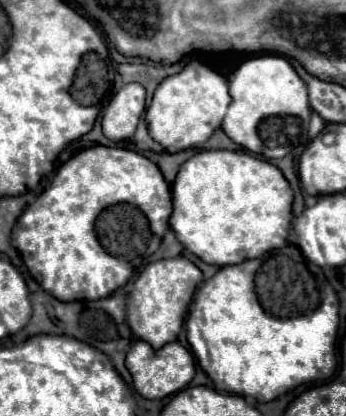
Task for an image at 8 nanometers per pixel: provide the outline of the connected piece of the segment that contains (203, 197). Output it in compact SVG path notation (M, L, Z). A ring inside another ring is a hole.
M206 150L180 166L180 172L172 184L174 212L169 223L176 238L190 250L194 256L206 264L228 266L240 264L244 260L262 256L264 252L282 248L288 238L290 220L292 220L292 190L282 172L260 158L254 158L248 152L230 152L230 150Z

